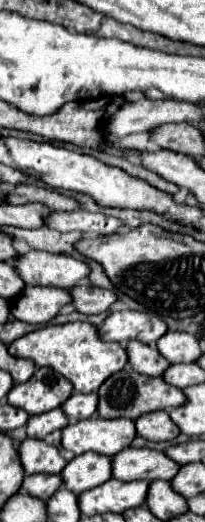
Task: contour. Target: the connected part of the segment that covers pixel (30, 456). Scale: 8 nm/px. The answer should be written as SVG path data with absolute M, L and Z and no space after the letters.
M25 438L19 454L27 474L59 474L67 466L67 460L59 454L59 450L43 440Z

